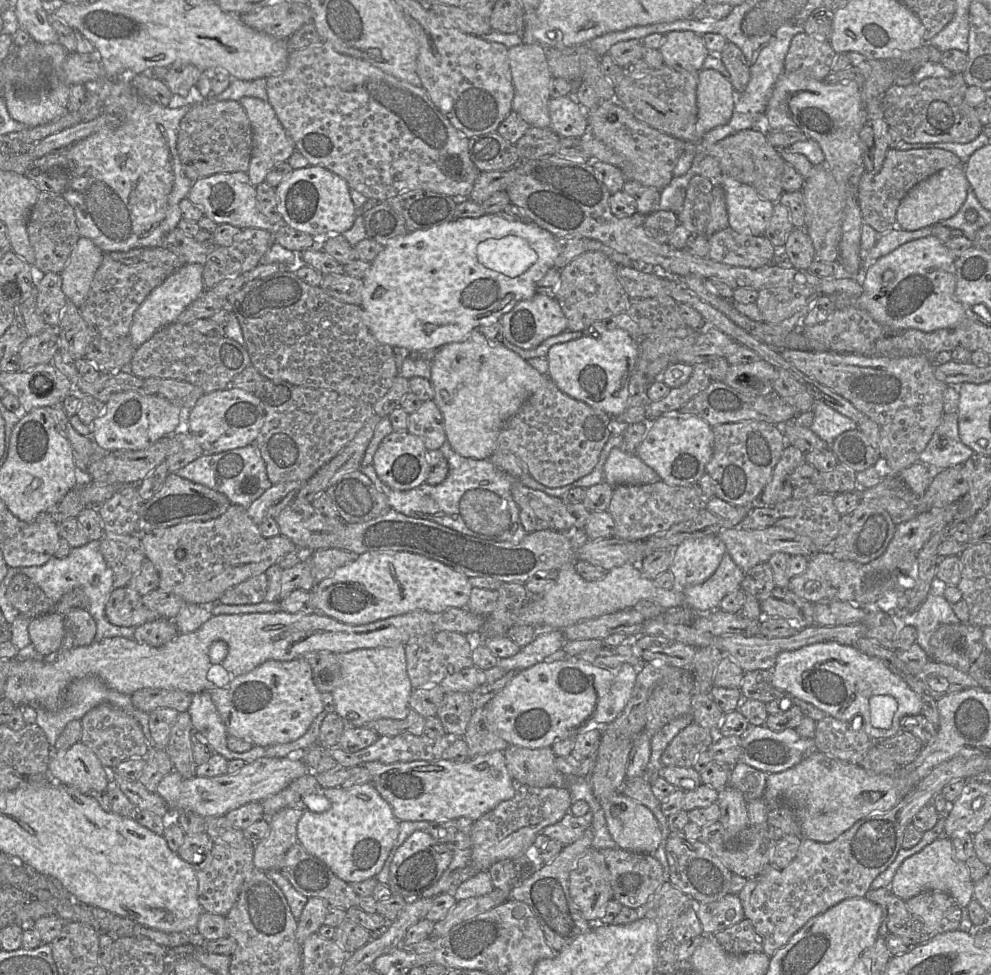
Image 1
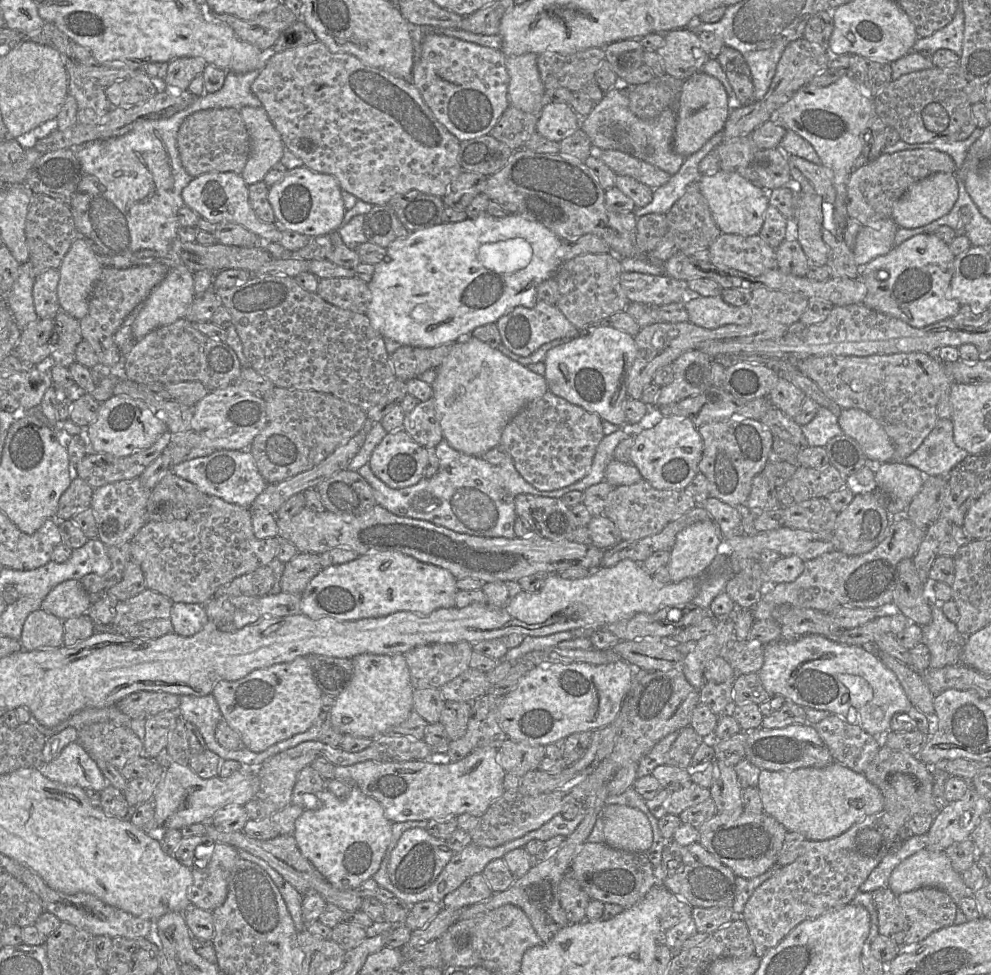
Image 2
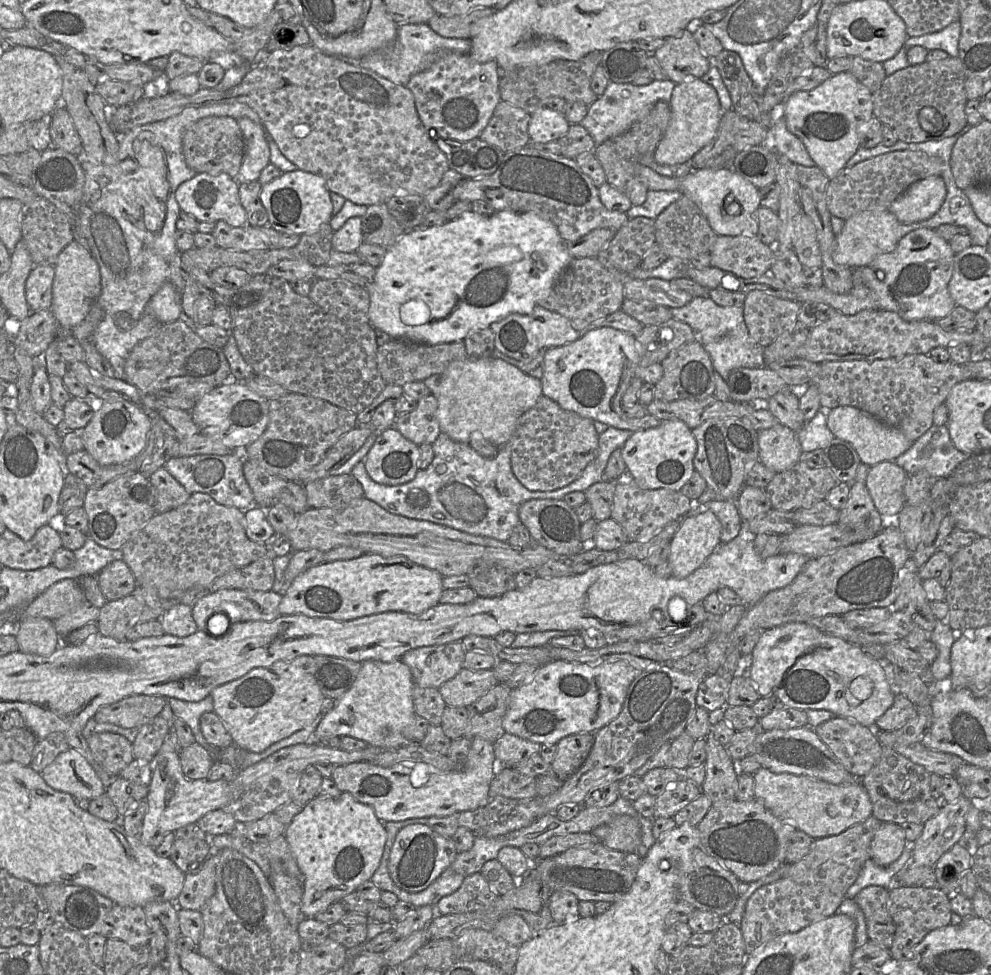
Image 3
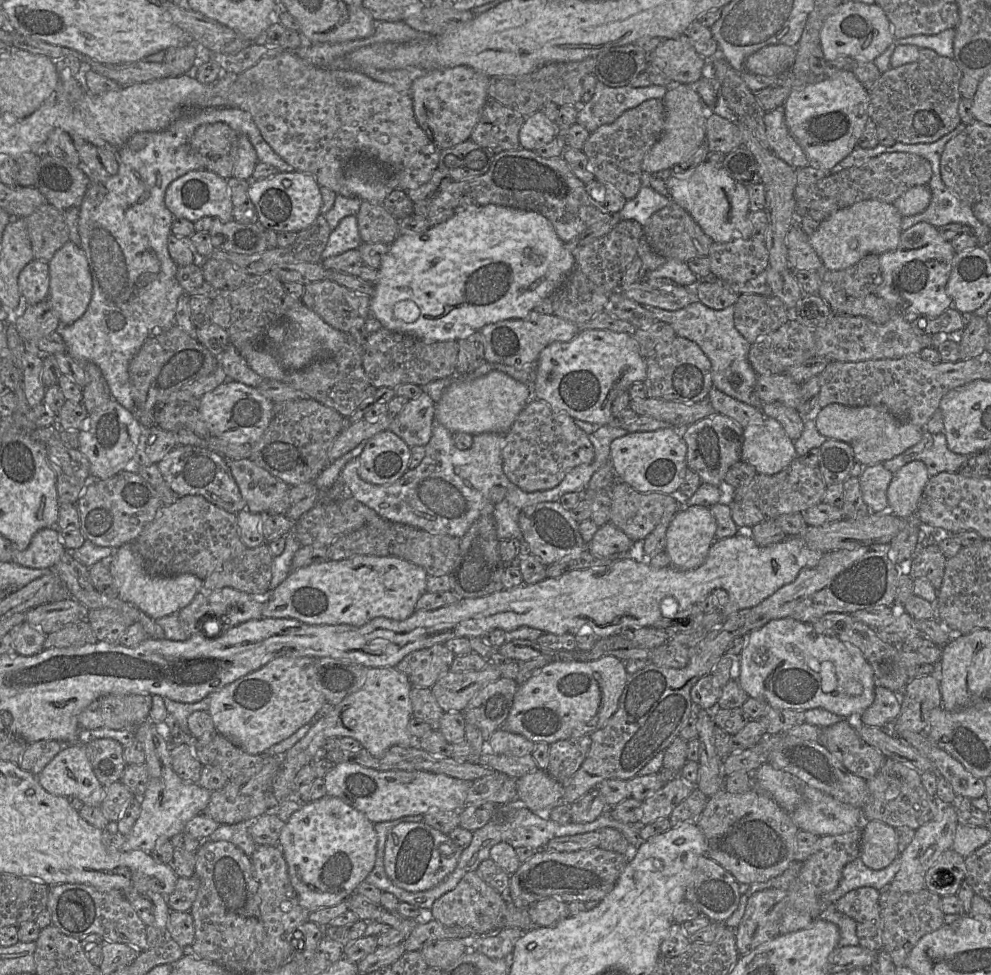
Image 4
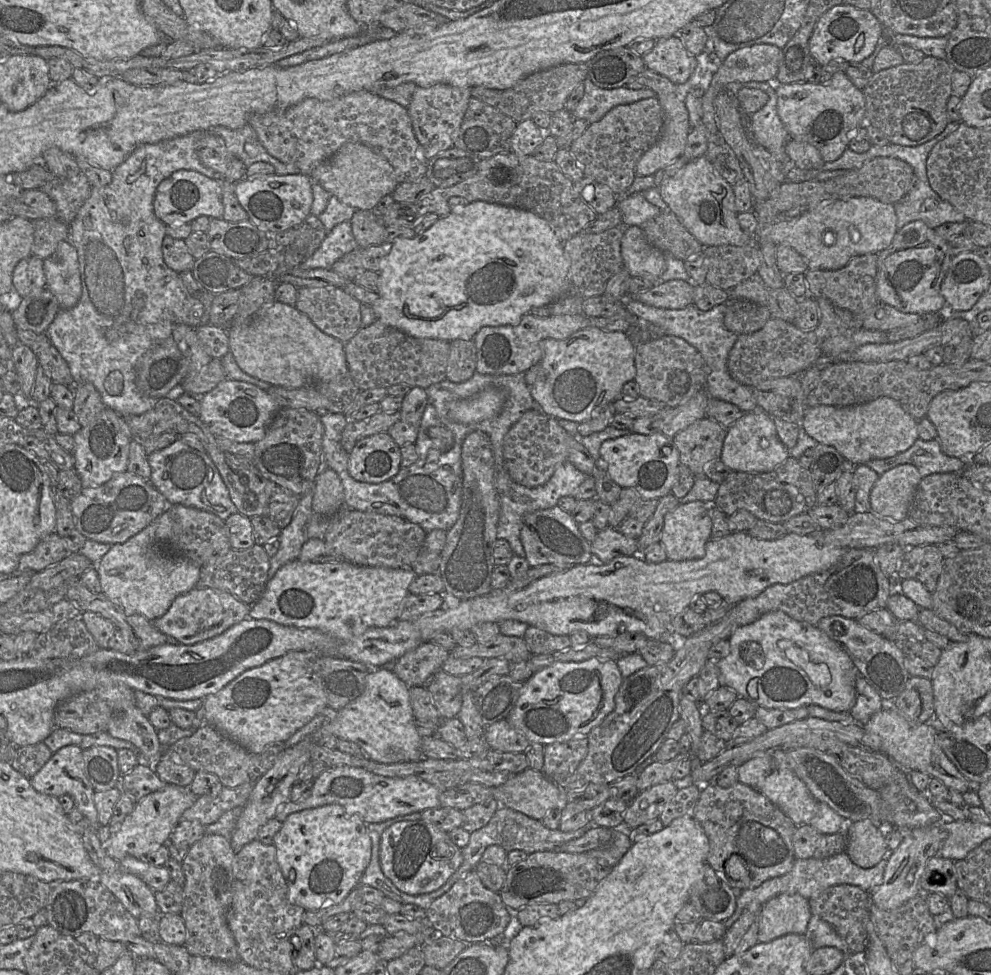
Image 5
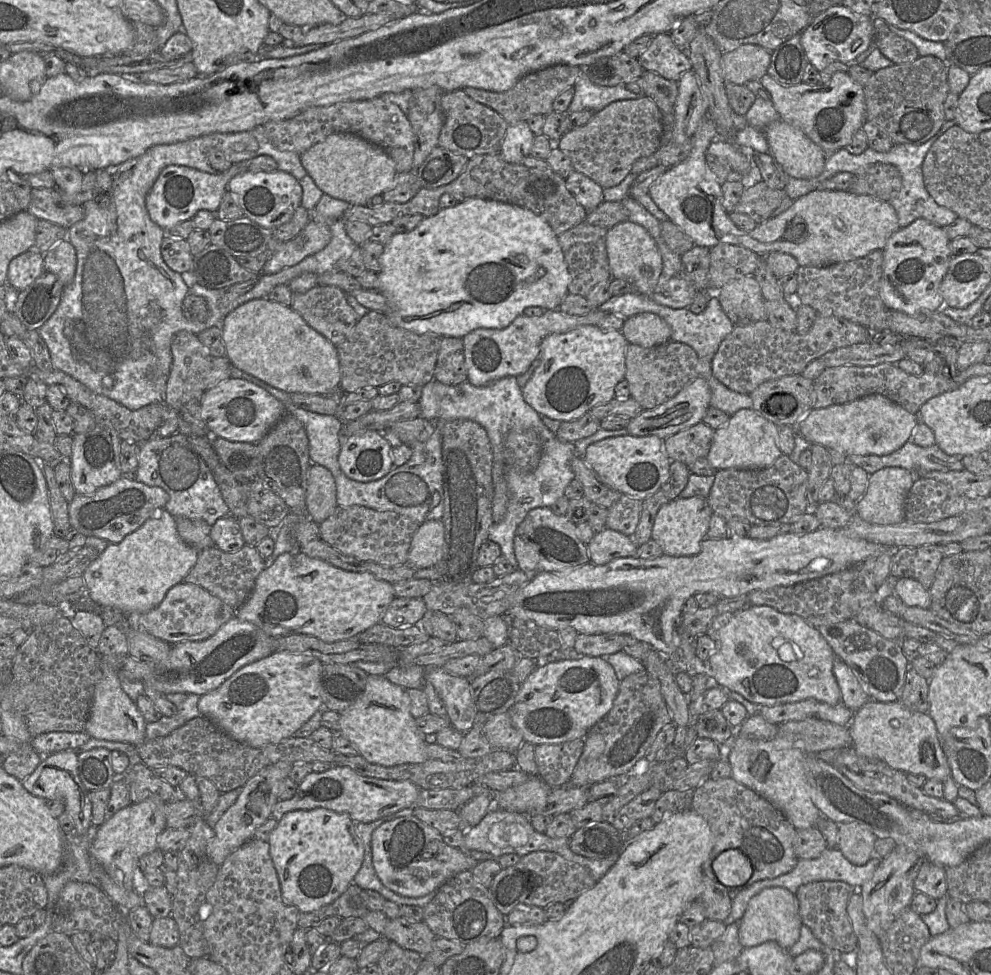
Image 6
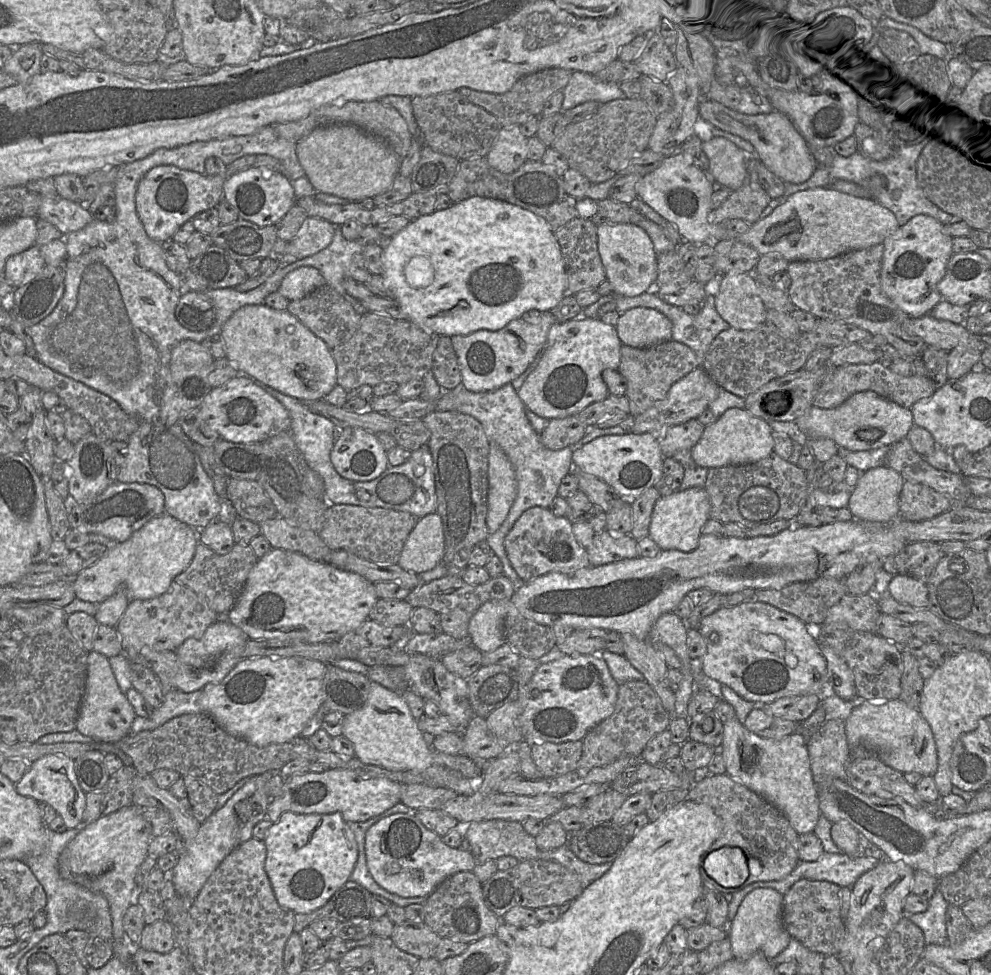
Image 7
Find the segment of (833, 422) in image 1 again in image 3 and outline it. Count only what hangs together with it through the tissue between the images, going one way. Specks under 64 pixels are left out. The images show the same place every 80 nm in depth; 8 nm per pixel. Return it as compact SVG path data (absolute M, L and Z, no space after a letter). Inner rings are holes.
M821 406L817 414L798 431L803 452L825 449L834 439L835 436L827 427L827 415L830 411L830 408Z

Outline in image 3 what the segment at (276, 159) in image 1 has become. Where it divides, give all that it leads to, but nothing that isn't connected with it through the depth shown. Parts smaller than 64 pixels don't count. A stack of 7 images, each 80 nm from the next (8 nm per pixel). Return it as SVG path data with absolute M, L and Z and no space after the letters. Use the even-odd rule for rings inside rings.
M247 117L238 119L245 143L245 152L241 168L236 178L239 184L257 181L262 170L270 163L270 149L267 133L260 123Z

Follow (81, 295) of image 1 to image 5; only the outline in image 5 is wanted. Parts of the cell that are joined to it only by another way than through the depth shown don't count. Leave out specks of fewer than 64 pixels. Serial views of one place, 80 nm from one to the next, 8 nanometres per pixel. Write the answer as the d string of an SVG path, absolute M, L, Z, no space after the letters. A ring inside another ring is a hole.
M68 241L59 243L55 252L43 260L46 288L55 296L60 309L71 309L82 293L78 254Z

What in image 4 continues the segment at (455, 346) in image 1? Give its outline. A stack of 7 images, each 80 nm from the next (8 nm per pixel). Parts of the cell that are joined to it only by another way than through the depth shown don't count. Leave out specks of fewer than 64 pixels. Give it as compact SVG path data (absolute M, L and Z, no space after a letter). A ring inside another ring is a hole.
M492 371L477 379L457 375L437 402L435 419L451 433L507 434L529 402L529 387L501 371Z

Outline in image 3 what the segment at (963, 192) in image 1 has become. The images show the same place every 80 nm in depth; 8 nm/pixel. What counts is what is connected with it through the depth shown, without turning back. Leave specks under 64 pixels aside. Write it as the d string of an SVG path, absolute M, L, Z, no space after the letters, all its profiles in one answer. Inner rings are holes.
M940 175L929 176L910 185L889 207L901 224L932 217L945 201L947 189Z

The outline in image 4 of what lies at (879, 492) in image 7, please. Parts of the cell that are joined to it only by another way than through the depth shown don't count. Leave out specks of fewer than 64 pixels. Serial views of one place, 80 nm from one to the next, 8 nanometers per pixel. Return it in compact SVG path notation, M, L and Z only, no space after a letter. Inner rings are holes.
M911 461L901 467L894 473L887 489L888 512L900 518L915 514L929 478L922 461Z

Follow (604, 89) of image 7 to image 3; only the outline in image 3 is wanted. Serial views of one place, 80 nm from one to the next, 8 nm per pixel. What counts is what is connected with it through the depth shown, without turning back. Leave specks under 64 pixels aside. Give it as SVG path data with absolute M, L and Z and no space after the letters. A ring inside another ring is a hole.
M670 79L653 80L647 85L639 86L610 81L604 93L588 106L588 112L579 124L589 132L595 144L600 145L628 131L635 122L649 114L656 102L663 101L669 104L675 85Z

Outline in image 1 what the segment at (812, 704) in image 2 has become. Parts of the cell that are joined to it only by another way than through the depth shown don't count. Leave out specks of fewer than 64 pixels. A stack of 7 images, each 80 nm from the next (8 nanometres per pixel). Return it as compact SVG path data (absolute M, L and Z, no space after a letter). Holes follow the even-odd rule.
M821 642L784 651L777 656L771 672L775 688L812 704L826 715L850 723L860 716L864 732L873 741L897 735L903 731L903 717L921 714L921 700L909 685L879 658L867 655L856 646Z

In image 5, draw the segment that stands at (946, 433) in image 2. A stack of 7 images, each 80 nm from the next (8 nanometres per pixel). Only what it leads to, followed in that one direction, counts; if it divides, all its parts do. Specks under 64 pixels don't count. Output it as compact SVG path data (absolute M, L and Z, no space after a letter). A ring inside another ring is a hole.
M920 438L904 452L890 458L874 459L865 463L879 475L901 464L916 466L922 478L934 473L960 473L966 467L965 458L944 453L938 439L926 441Z

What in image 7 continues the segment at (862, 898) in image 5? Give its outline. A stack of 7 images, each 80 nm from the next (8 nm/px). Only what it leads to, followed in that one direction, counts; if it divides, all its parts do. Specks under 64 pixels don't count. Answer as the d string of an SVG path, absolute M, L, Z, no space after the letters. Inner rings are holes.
M801 879L783 895L782 921L791 938L812 952L836 955L844 941L846 930L841 913L841 887L828 881Z

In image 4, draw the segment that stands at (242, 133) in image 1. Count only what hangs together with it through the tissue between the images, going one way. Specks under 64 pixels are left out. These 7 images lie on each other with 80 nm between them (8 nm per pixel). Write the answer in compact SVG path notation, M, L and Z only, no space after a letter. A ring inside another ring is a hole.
M223 122L200 125L194 132L190 148L204 170L224 179L233 178L237 161L239 135Z

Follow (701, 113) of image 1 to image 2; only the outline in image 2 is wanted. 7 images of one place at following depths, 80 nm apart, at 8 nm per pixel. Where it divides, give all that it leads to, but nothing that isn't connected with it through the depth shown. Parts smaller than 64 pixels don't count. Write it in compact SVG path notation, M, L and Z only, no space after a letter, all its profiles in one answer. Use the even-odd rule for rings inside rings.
M703 71L685 79L676 100L673 150L684 157L697 152L713 135L723 130L729 113L728 95L718 79Z

